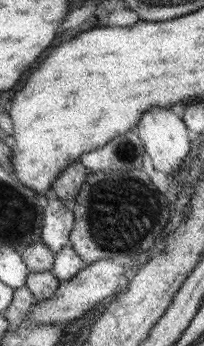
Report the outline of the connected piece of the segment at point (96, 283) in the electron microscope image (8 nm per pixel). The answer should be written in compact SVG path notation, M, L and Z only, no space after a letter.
M98 260L92 264L86 264L76 276L67 282L60 282L56 293L43 301L37 302L28 309L28 317L24 319L26 322L34 322L34 324L67 324L71 321L81 318L94 308L95 304L110 301L119 294L118 287L120 280L125 276L125 268L122 264L116 264L108 260Z

